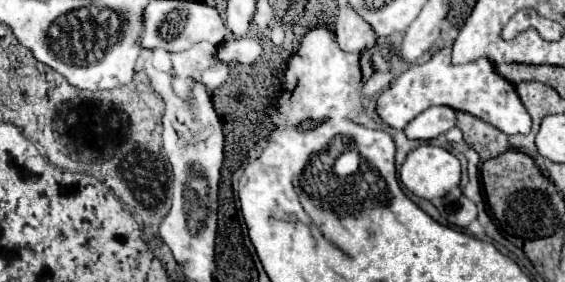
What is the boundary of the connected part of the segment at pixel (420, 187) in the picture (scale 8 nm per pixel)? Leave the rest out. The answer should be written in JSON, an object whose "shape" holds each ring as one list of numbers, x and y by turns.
{"shape":[[423,143,413,149,399,171,403,185,423,199,443,197,461,181,461,165,447,149]]}

